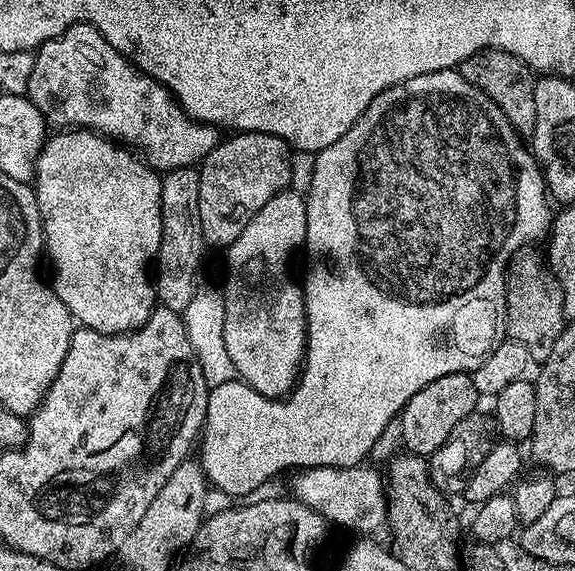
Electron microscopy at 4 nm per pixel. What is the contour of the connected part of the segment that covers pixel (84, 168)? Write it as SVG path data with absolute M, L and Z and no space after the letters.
M71 128L69 131L58 131L42 146L38 162L34 164L34 179L32 188L36 195L36 203L42 220L42 235L44 238L44 253L54 264L54 281L52 288L54 294L68 307L79 326L100 331L101 333L132 333L141 329L156 308L156 298L151 274L146 274L146 268L151 268L152 262L157 258L162 242L162 208L160 207L160 191L162 190L161 176L146 164L145 160L133 148L127 147L117 141L102 136L88 129Z

